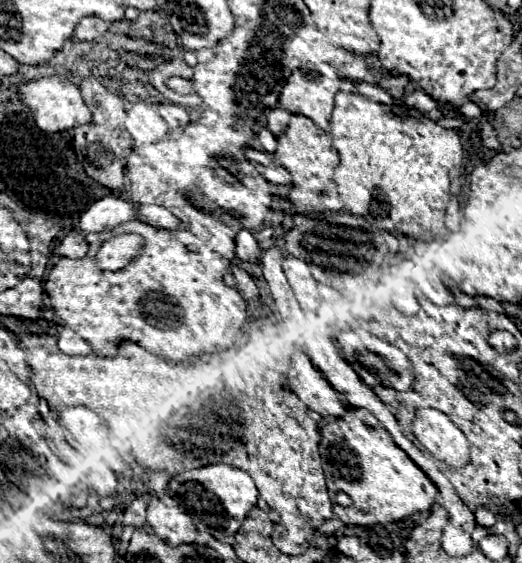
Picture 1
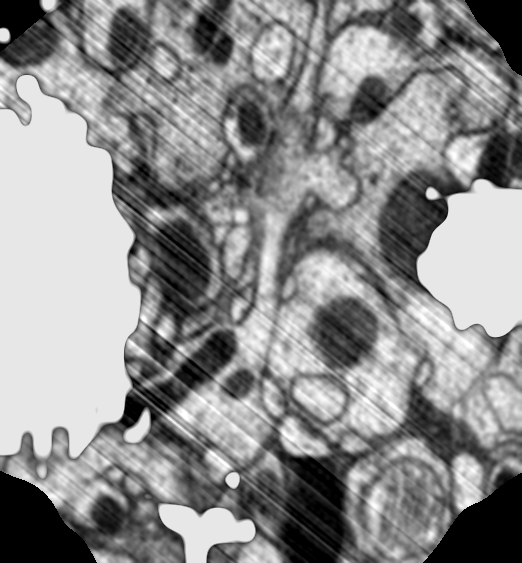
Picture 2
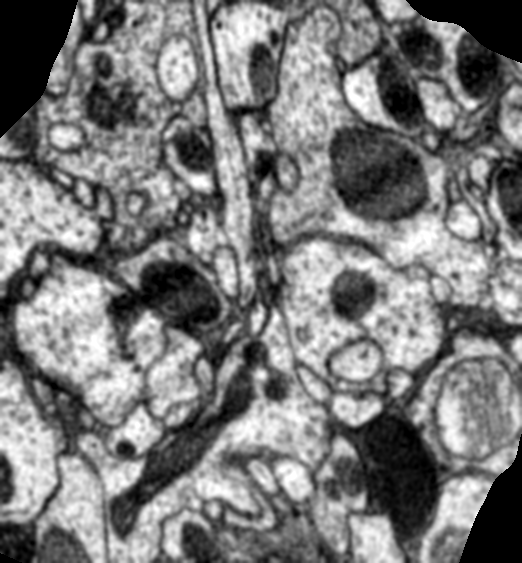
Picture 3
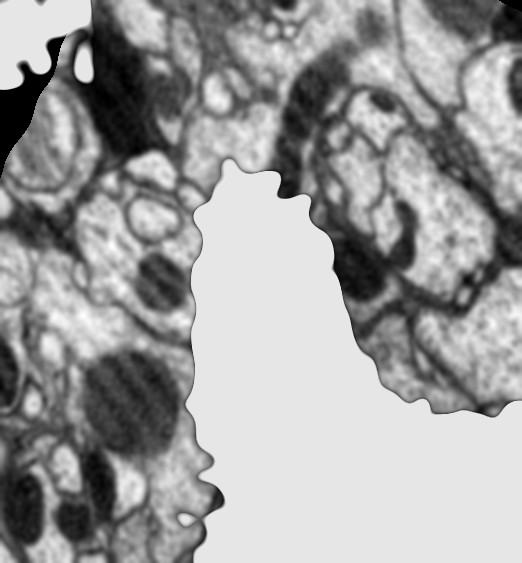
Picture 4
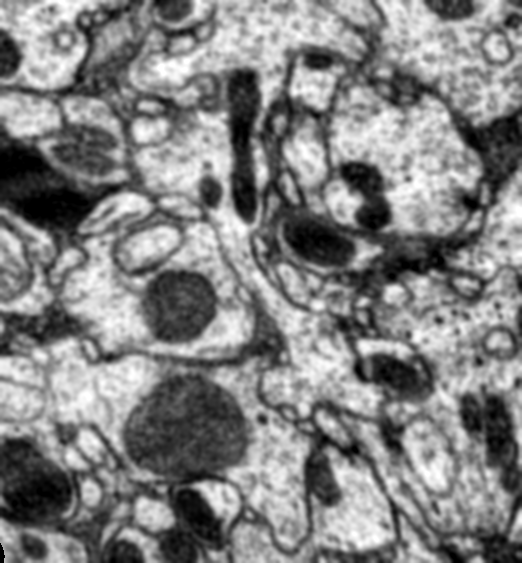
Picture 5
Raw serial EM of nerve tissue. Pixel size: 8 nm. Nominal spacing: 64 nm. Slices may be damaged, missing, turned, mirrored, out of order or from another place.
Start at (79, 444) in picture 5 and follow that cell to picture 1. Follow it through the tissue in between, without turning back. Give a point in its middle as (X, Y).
(86, 430)

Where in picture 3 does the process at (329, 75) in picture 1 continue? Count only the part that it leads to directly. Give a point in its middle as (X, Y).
(137, 434)

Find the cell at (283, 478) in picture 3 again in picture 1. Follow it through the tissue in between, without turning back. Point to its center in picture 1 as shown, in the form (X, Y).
(142, 121)

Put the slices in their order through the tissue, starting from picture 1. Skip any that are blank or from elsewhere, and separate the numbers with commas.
1, 3, 4, 2, 5

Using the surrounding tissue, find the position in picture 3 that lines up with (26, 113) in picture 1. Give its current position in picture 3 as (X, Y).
(396, 536)

